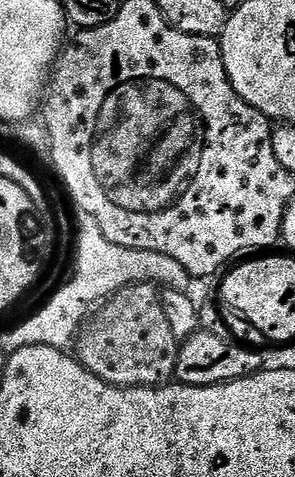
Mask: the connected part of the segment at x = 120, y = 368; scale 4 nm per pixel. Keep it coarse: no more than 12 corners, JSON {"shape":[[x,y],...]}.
{"shape":[[127,285],[79,329],[74,355],[119,388],[159,388],[180,344],[160,292]]}

